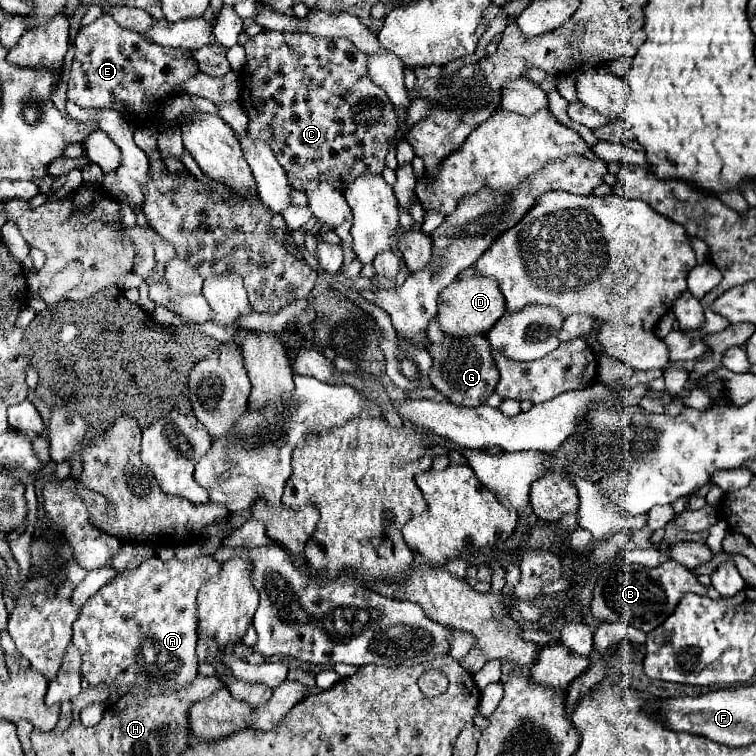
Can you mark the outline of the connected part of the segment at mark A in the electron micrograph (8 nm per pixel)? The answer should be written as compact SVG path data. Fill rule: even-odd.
M199 556L193 562L171 558L167 562L159 558L147 558L135 572L119 576L111 584L105 584L83 606L83 614L73 624L73 644L79 648L83 666L81 674L91 686L109 684L119 688L143 688L153 694L173 690L189 684L197 676L197 602L195 596L203 582L217 576L221 564L213 556Z

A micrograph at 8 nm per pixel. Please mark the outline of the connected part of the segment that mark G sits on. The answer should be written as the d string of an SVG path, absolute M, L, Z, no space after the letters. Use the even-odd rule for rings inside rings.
M445 336L441 344L431 342L427 350L433 358L429 380L433 388L439 390L455 406L481 406L495 392L495 386L499 382L499 370L493 362L491 348L485 336Z

